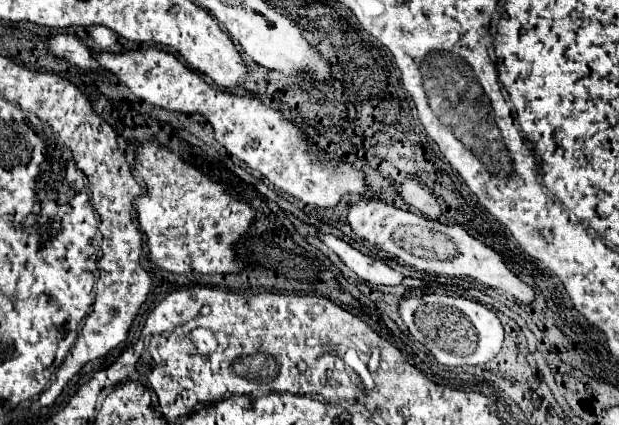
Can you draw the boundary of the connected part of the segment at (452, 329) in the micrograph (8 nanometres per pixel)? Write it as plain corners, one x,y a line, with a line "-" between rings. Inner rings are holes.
431,293
401,299
399,313
411,335
421,341
441,365
483,365
503,347
503,327
497,315
481,303
469,301
463,296

